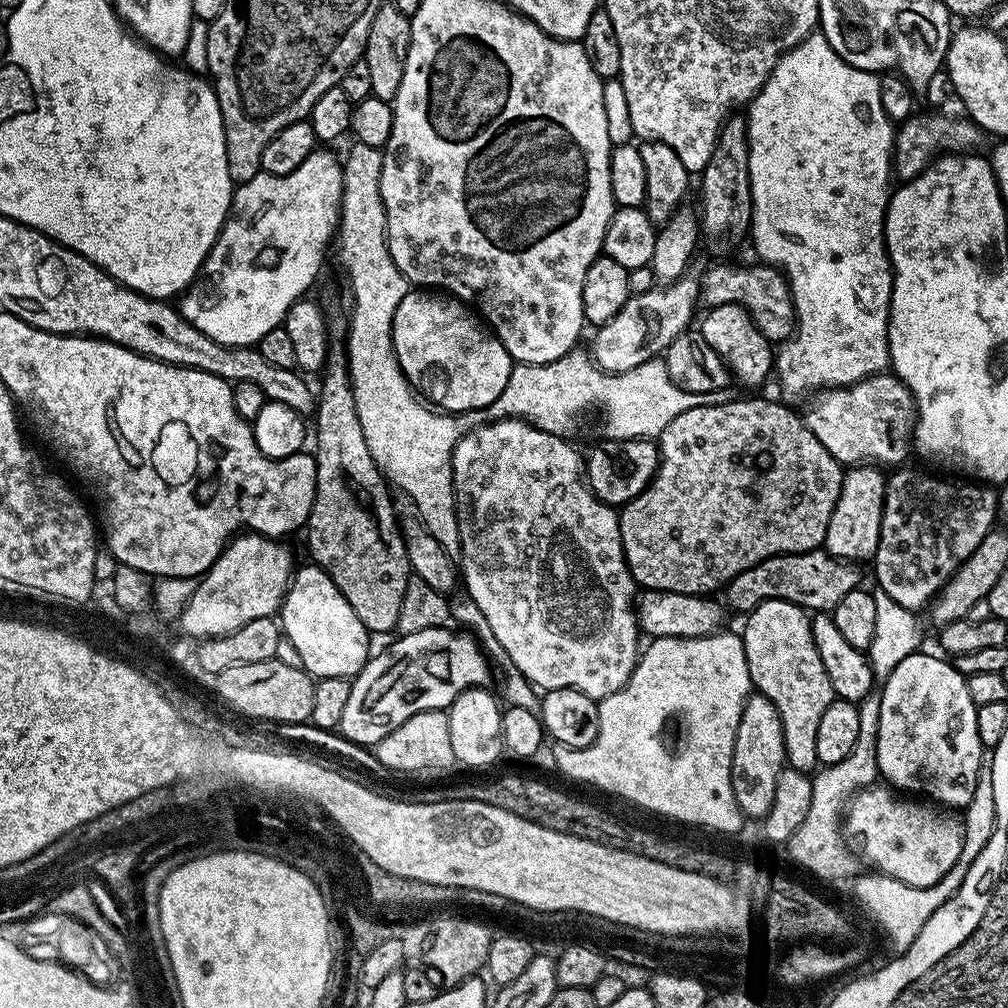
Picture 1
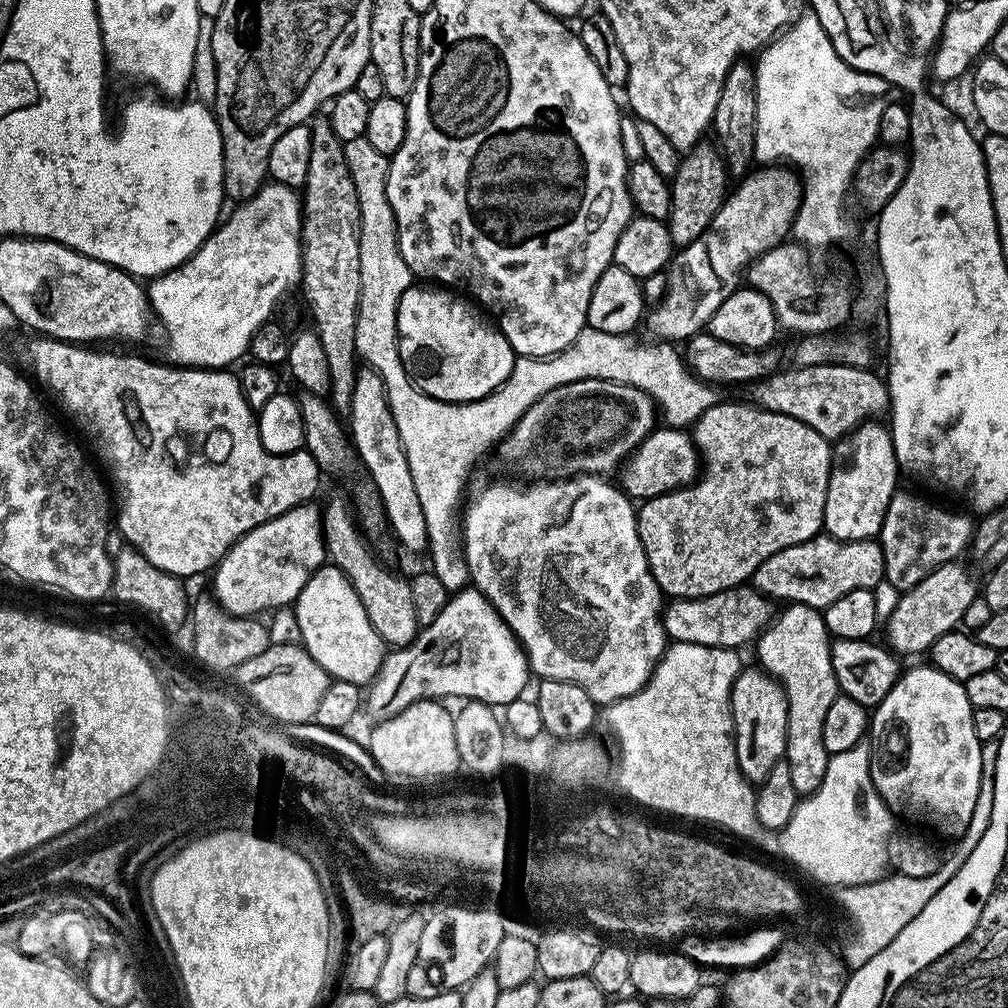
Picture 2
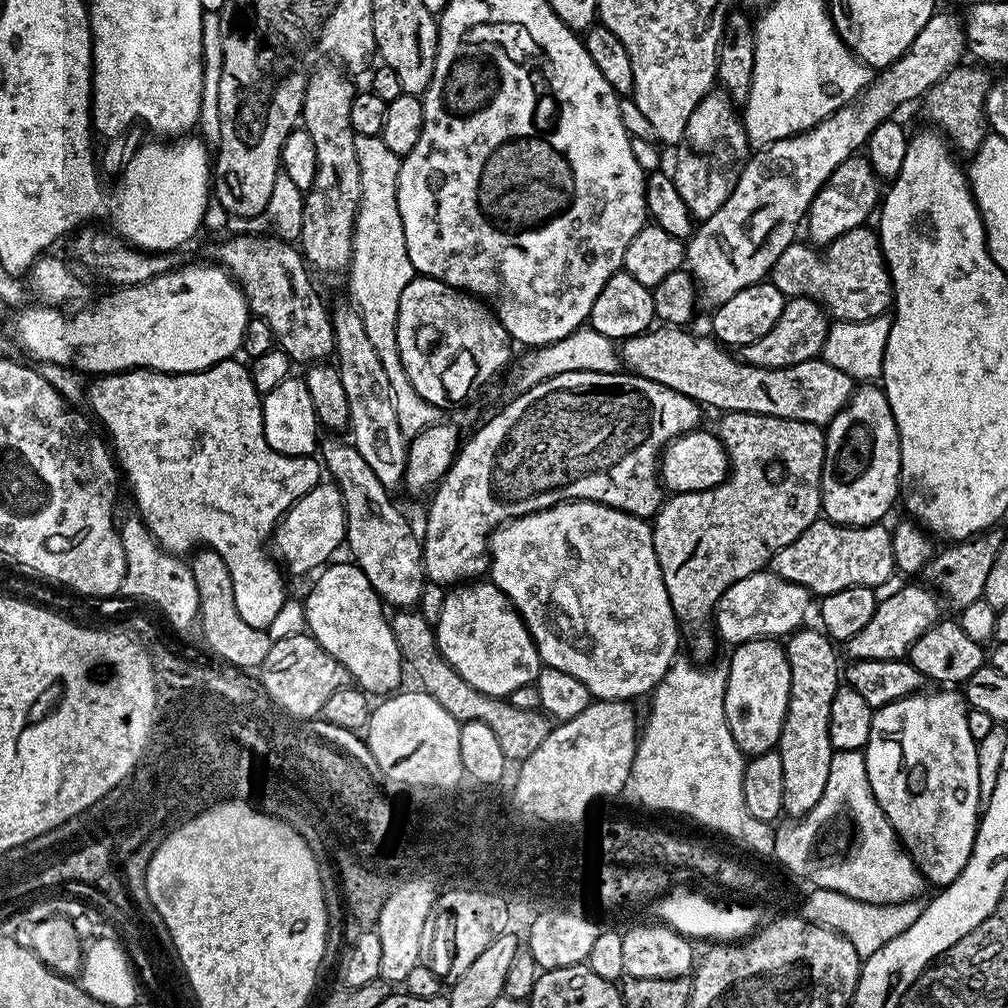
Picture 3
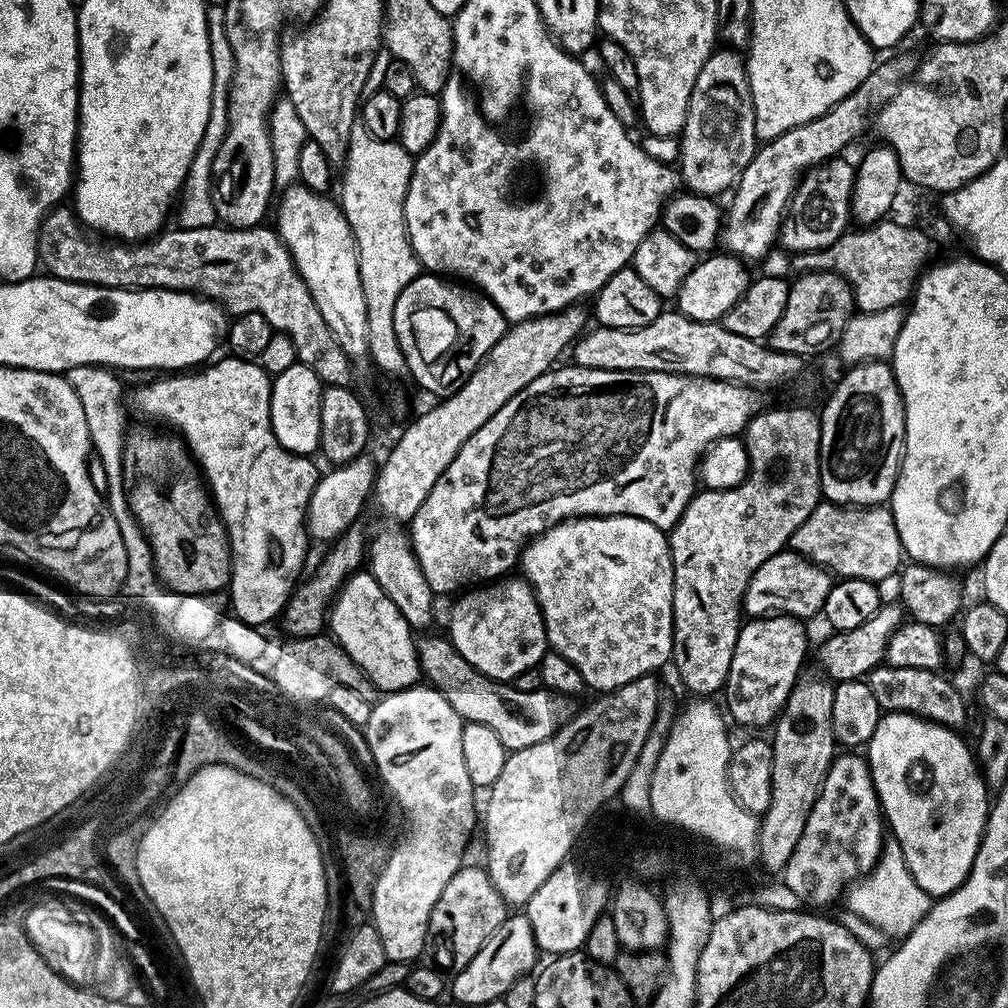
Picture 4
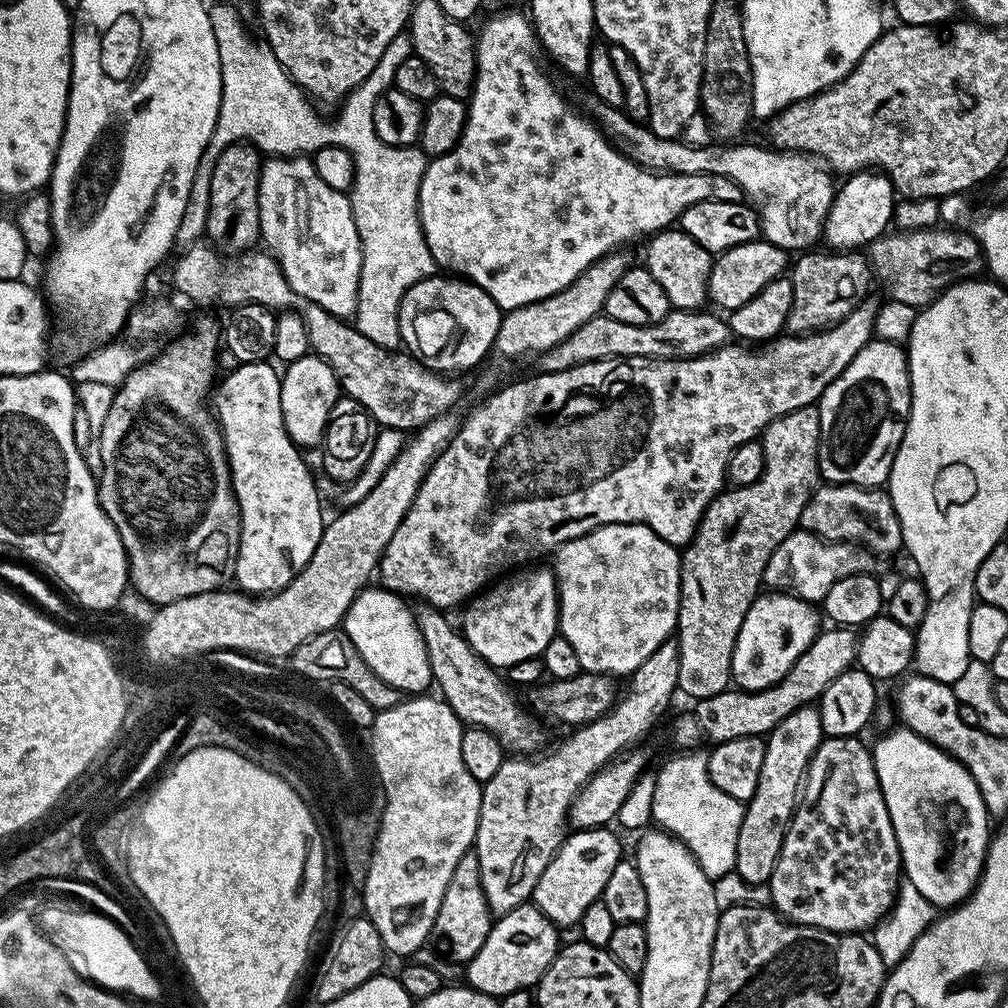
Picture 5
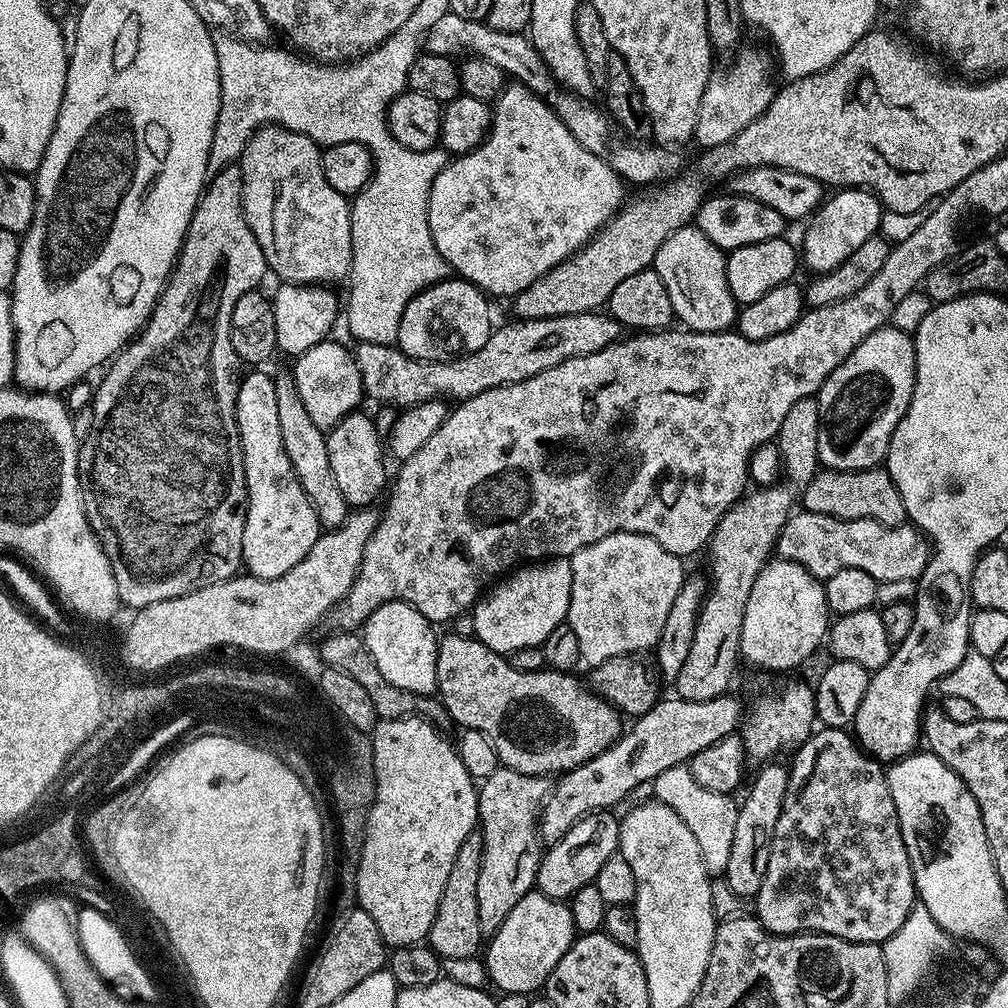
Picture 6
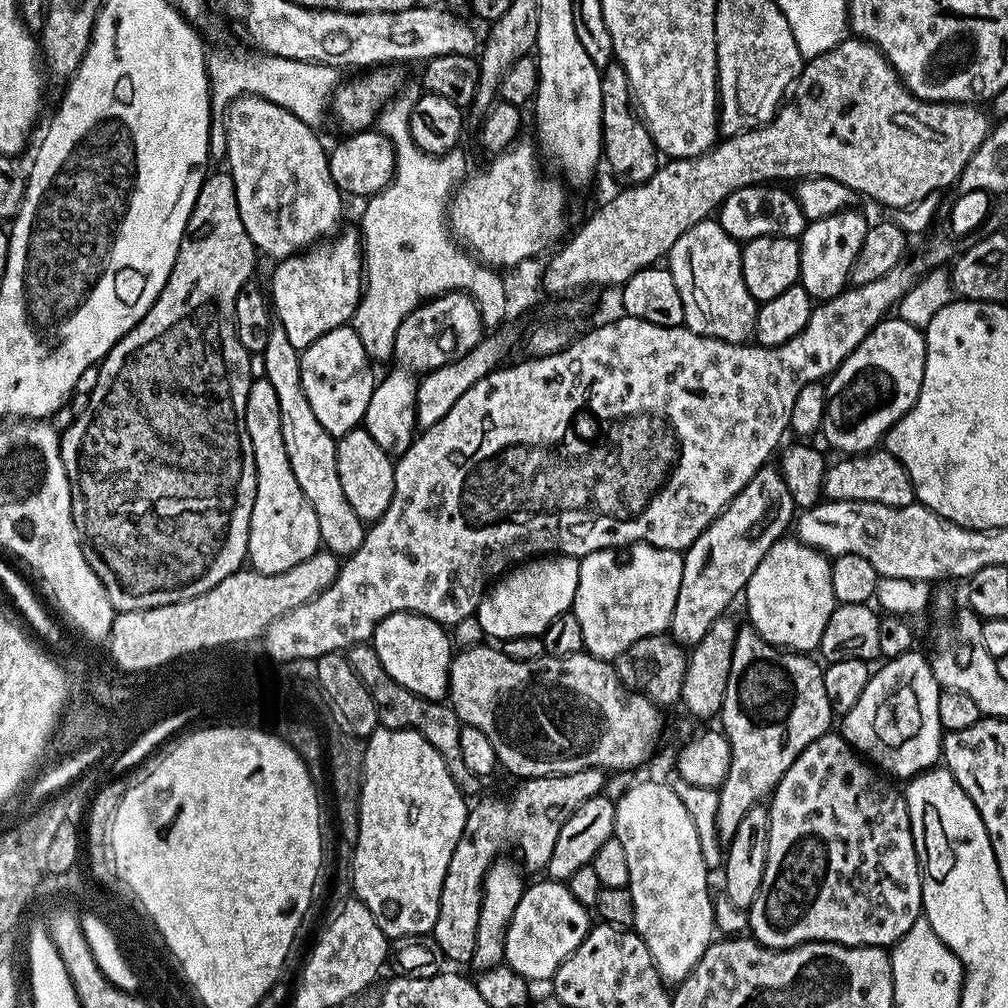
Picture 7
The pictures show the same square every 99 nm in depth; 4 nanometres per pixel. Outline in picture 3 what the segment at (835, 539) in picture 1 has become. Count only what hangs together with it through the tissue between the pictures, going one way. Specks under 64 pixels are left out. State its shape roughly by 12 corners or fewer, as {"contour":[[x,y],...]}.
{"contour":[[868,382],[826,425],[820,507],[879,524],[901,492],[900,431]]}

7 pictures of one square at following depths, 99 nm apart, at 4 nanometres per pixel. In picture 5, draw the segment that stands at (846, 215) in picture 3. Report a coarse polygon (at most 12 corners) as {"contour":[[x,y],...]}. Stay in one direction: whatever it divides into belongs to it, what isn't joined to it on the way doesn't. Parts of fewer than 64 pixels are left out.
{"contour":[[585,95],[605,140],[647,172],[729,176],[763,239],[792,254],[824,235],[838,189],[821,156],[655,136]]}

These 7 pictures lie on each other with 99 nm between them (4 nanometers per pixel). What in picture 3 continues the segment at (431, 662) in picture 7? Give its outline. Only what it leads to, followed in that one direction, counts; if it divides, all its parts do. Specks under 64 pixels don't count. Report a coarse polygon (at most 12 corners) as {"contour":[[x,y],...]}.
{"contour":[[329,563],[307,631],[365,692],[395,693],[402,661],[356,563]]}

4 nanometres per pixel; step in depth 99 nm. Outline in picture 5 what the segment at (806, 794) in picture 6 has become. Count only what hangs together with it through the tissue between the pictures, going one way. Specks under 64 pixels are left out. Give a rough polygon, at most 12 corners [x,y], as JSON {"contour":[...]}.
{"contour":[[829,736],[767,882],[785,921],[864,934],[900,847],[869,745]]}

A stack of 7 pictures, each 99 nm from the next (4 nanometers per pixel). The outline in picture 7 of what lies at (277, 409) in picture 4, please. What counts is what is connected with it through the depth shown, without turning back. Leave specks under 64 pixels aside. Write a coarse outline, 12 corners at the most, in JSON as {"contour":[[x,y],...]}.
{"contour":[[350,326],[300,352],[302,390],[342,437],[378,383]]}

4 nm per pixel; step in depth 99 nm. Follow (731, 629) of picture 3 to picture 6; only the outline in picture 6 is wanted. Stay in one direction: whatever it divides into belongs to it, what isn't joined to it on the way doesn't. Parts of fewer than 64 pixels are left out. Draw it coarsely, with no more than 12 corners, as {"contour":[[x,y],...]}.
{"contour":[[793,511],[775,555],[823,582],[919,581],[930,545],[905,522]]}

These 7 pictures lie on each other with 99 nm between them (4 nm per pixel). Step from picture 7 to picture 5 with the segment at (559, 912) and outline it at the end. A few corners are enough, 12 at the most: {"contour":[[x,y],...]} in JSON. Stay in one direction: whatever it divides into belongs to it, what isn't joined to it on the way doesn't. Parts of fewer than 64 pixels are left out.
{"contour":[[529,902],[493,923],[467,987],[531,989],[562,947]]}

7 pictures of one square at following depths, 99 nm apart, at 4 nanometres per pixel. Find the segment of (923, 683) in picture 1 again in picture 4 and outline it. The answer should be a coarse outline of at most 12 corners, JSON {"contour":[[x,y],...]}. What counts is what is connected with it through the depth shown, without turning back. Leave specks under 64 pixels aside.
{"contour":[[881,715],[876,797],[914,882],[970,874],[990,789],[959,731]]}

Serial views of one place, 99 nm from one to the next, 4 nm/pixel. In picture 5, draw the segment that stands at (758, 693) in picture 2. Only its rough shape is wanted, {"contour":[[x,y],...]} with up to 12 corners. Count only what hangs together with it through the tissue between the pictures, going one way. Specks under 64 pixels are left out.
{"contour":[[769,591],[746,610],[731,683],[772,688],[821,631],[809,601]]}

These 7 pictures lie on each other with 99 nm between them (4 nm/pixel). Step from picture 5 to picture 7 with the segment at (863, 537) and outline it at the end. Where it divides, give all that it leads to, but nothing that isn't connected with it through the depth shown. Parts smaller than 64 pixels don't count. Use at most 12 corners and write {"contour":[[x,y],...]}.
{"contour":[[860,450],[824,470],[824,500],[910,506],[894,454]]}

